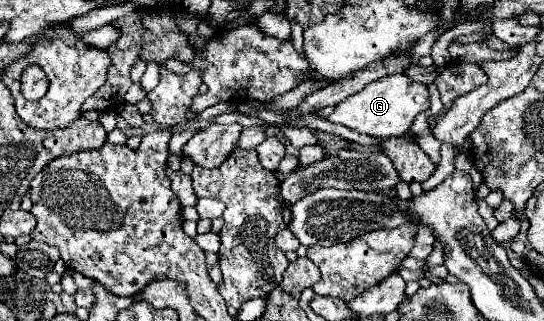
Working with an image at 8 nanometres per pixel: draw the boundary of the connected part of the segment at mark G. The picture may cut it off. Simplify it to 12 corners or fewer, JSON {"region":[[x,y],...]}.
{"region":[[394,73],[350,95],[328,119],[370,137],[408,133],[428,85]]}

